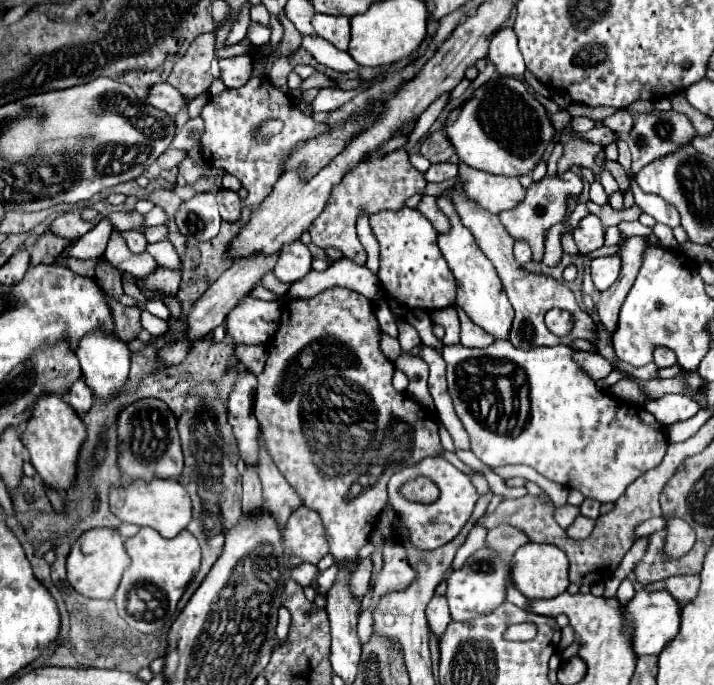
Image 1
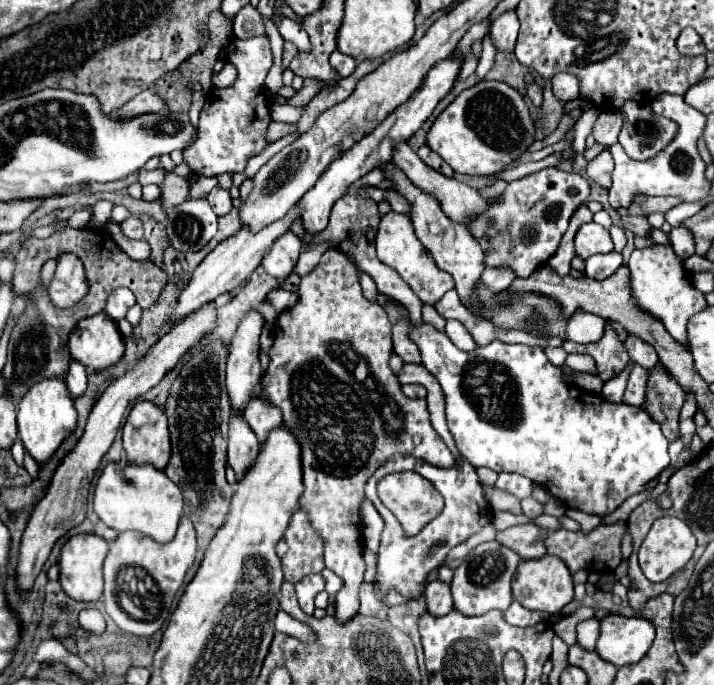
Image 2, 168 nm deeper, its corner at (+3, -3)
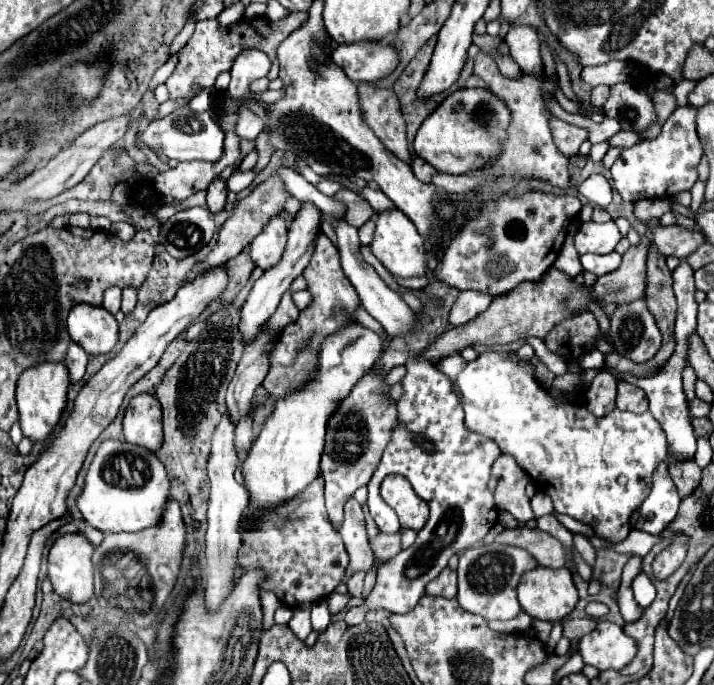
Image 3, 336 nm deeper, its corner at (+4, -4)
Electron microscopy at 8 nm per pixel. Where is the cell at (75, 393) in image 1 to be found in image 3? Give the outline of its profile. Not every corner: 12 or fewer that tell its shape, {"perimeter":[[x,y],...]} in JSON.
{"perimeter":[[70,344],[64,364],[72,382],[78,382],[88,364],[88,354]]}

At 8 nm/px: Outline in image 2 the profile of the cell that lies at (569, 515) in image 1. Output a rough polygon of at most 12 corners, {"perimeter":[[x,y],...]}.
{"perimeter":[[493,511],[497,531],[517,525],[533,523],[523,515],[513,515],[507,511]]}

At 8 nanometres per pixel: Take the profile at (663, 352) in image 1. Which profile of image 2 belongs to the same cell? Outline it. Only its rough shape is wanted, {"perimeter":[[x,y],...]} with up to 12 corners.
{"perimeter":[[635,335],[625,339],[629,357],[645,369],[659,363],[655,349]]}

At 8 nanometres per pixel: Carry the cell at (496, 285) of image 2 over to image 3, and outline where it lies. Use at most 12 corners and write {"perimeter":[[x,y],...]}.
{"perimeter":[[474,290],[460,292],[448,326],[462,326],[490,306],[492,298]]}

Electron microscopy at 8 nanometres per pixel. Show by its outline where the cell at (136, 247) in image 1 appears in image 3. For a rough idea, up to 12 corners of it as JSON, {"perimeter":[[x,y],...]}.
{"perimeter":[[116,222],[110,232],[120,240],[130,240],[136,234],[130,222]]}

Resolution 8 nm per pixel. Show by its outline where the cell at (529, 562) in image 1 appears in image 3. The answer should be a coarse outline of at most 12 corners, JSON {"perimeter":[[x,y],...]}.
{"perimeter":[[534,568],[518,584],[522,610],[560,622],[578,604],[568,568]]}

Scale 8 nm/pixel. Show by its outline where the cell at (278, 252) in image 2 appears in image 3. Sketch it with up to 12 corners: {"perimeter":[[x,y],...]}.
{"perimeter":[[274,216],[250,242],[258,268],[272,268],[284,254],[288,228]]}

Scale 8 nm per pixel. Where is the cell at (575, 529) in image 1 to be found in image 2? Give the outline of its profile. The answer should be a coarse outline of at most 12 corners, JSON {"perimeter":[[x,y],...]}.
{"perimeter":[[542,514],[534,519],[539,527],[548,530],[561,528],[557,517]]}

